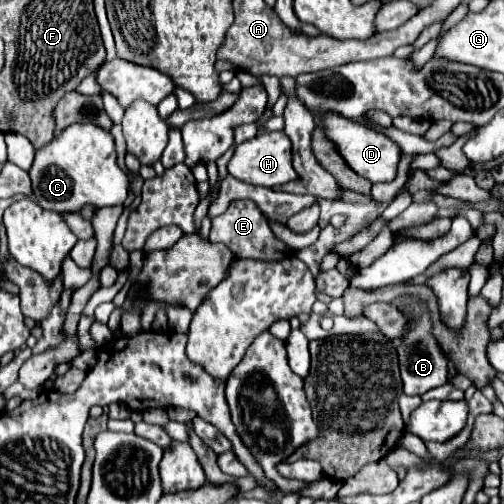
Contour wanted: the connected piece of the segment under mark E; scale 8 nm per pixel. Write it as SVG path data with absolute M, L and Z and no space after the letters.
M240 199L234 201L222 215L212 219L212 229L210 229L210 243L224 243L226 247L232 249L234 257L242 259L258 259L258 261L282 261L290 253L278 237L274 237L268 221L260 213L258 205L252 199Z

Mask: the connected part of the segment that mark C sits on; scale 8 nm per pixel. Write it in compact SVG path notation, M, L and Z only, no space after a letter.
M74 123L38 149L28 173L32 179L34 201L40 203L40 207L58 213L78 213L86 205L92 205L94 209L122 205L130 185L128 175L116 163L114 137L110 131L92 123Z

